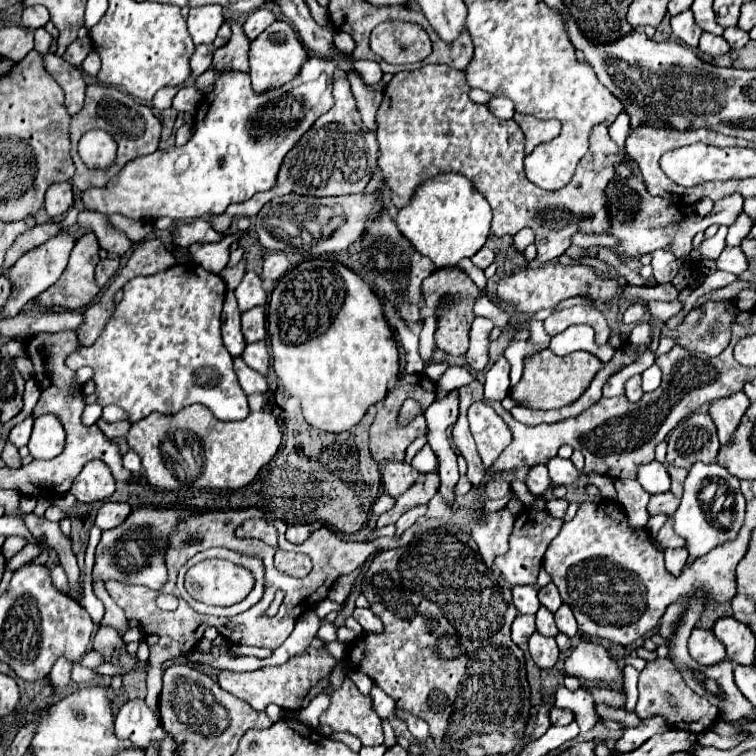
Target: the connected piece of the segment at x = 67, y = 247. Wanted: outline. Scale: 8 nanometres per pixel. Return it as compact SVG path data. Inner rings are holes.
M59 233L57 237L49 239L47 243L43 243L43 245L39 245L39 247L35 247L33 251L25 253L25 255L11 267L11 281L15 283L17 289L11 293L7 305L3 307L3 315L5 315L5 317L17 315L17 313L23 309L23 305L25 305L27 301L31 301L33 297L37 297L39 293L43 293L47 287L51 287L51 285L61 277L61 273L63 273L65 267L67 267L67 259L69 259L69 253L71 253L73 245L75 245L75 239L73 239L71 235Z

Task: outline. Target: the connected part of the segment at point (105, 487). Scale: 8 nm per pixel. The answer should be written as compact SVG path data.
M99 459L89 461L81 469L81 473L77 475L71 487L71 493L81 503L93 503L93 501L107 499L113 495L113 491L115 491L115 479L109 467Z

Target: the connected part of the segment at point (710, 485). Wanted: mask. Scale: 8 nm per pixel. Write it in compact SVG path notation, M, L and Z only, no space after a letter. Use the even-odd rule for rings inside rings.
M695 463L685 479L685 493L673 521L675 533L685 539L691 557L703 557L711 549L733 541L745 521L745 497L739 489L739 479L717 463Z

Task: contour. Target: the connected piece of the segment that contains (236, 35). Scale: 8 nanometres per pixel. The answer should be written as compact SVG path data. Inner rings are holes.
M235 21L231 23L231 31L233 37L229 39L227 45L219 47L213 51L213 69L223 73L223 71L247 71L249 69L249 61L247 61L247 49L251 45L251 41L247 39L247 35L243 33L243 27Z

